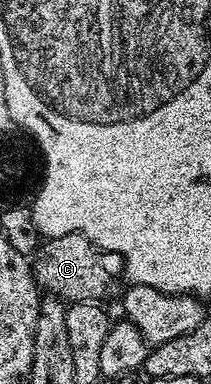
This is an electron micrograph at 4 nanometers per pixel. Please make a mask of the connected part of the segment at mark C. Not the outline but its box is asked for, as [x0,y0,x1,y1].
[32,233,109,303]

